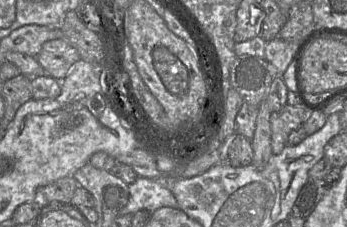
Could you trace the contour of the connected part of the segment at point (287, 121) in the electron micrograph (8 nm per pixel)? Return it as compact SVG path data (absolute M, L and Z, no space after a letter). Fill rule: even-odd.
M285 105L281 110L271 113L271 150L273 155L279 155L283 151L290 133L299 128L308 115L309 113L302 105Z

